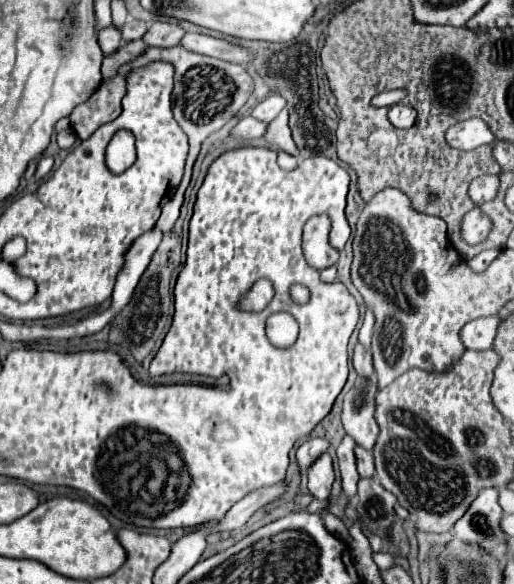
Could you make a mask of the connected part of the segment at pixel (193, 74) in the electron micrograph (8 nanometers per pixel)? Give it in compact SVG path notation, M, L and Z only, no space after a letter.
M175 45L169 49L147 47L147 51L141 53L135 61L129 61L129 65L131 65L131 69L135 69L137 65L145 65L145 63L155 61L155 59L171 61L175 65L173 115L175 115L175 121L181 125L181 129L189 137L189 155L187 155L187 165L185 165L185 177L191 177L191 167L197 159L197 153L199 153L203 139L207 135L211 135L213 131L219 131L229 119L233 119L239 113L239 109L251 97L255 83L243 65L227 63L221 59L213 59L213 57L189 51L183 45Z

